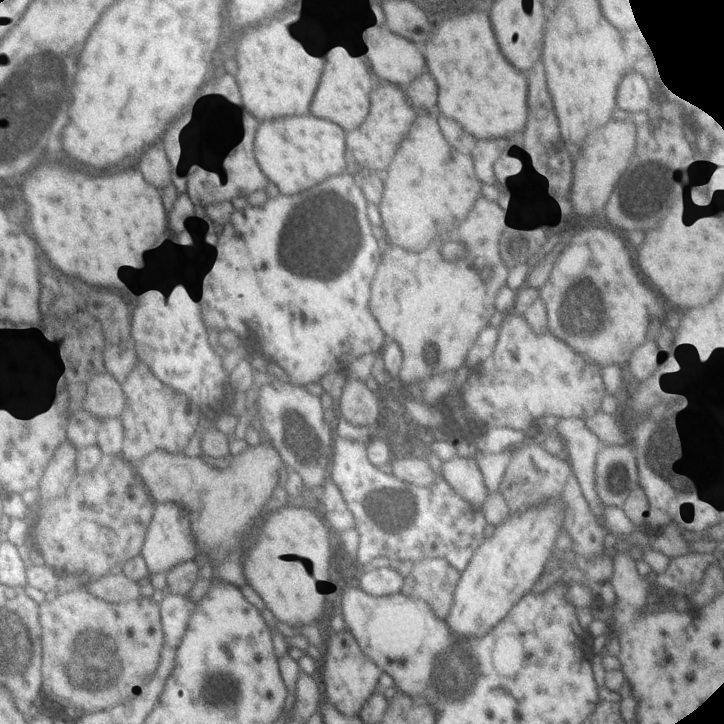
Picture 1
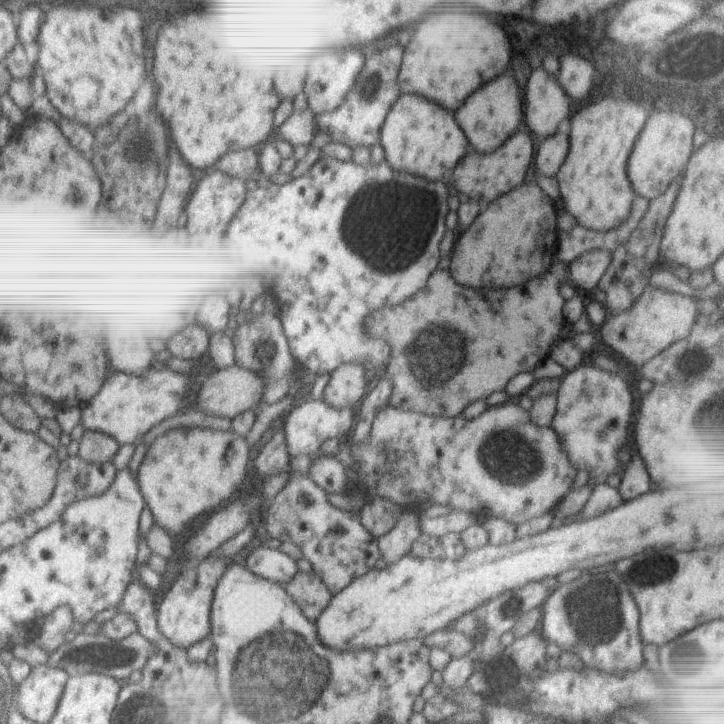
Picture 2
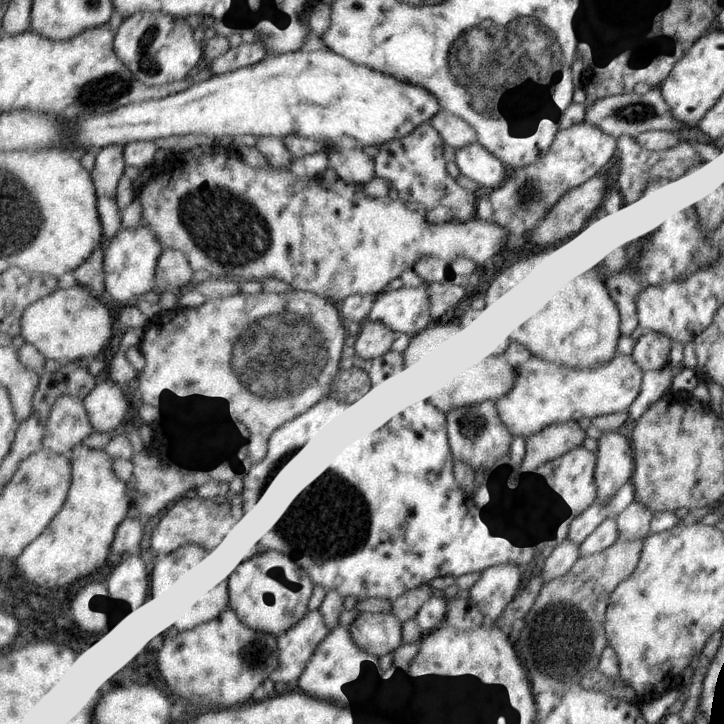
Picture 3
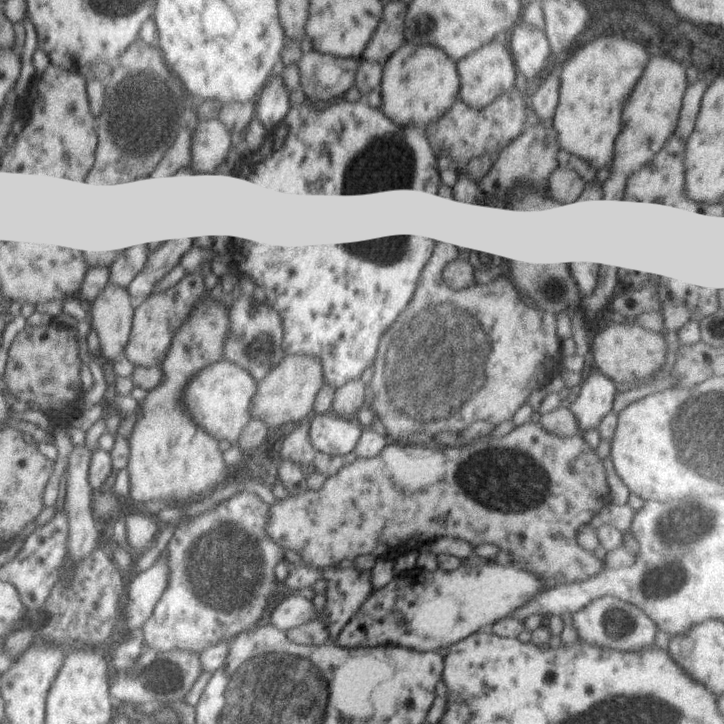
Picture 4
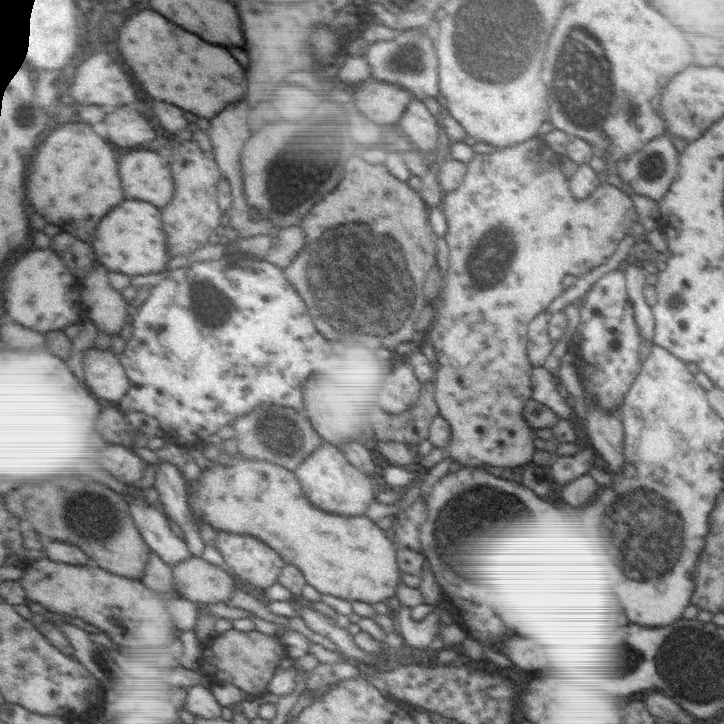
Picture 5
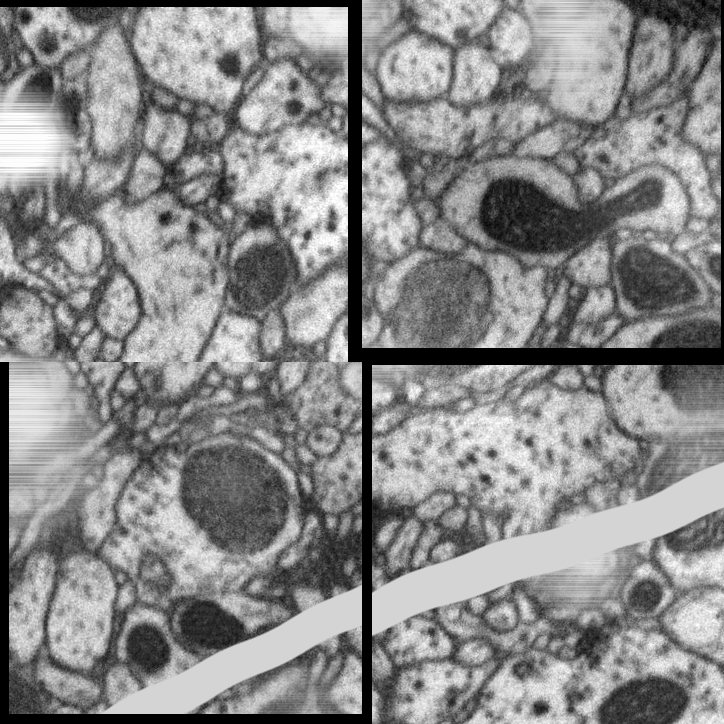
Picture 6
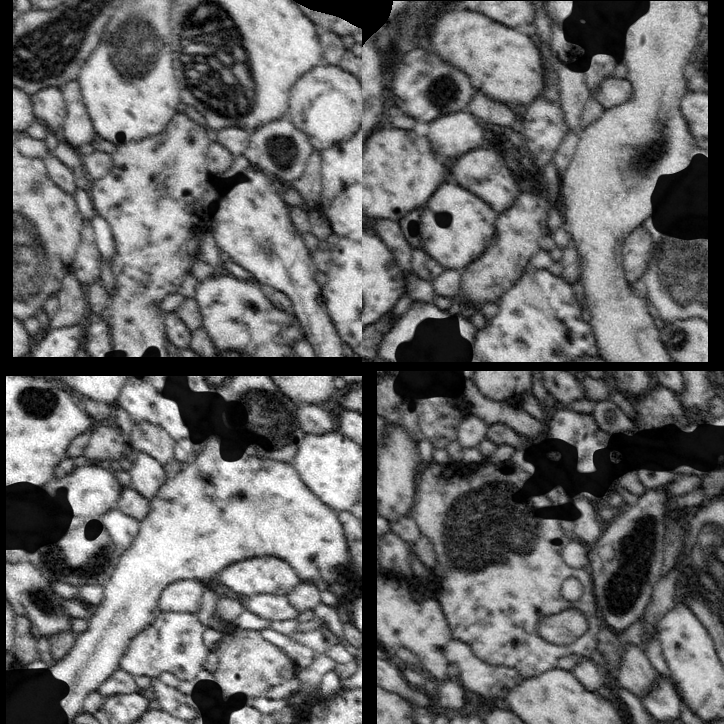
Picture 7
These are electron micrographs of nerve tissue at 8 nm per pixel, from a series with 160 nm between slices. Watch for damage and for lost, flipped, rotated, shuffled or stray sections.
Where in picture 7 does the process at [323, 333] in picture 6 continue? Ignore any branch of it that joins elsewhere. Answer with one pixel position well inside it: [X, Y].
[624, 163]

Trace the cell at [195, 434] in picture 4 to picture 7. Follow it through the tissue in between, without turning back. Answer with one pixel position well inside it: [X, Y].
[226, 504]

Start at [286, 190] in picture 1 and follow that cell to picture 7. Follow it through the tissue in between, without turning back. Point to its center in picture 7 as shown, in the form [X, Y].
[457, 226]

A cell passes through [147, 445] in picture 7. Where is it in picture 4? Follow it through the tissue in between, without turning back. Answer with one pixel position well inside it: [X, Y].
[159, 263]

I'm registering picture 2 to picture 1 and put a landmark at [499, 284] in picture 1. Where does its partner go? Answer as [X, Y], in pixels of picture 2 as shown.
[520, 368]

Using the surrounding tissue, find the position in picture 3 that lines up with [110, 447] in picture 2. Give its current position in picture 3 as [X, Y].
[641, 346]

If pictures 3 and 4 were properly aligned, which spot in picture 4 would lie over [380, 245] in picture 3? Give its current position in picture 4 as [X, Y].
[359, 503]

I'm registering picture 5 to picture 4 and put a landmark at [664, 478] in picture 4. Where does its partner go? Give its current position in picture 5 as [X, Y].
[536, 97]

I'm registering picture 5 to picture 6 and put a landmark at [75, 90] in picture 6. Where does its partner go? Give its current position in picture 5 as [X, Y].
[42, 544]

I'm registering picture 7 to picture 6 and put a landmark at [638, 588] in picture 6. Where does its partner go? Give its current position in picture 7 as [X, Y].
[280, 161]

